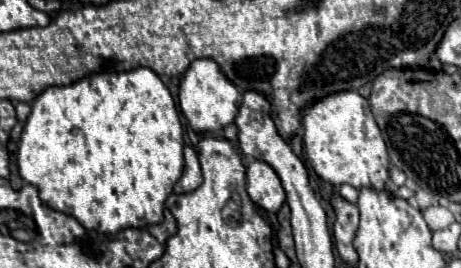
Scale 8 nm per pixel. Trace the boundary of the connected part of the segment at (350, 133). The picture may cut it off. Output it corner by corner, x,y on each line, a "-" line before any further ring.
355,90
341,94
329,94
315,104
301,108
303,144
309,166
315,168
319,178
333,186
351,184
355,188
371,186
383,190
389,182
389,158
387,146
381,138
381,130
371,114
369,102

